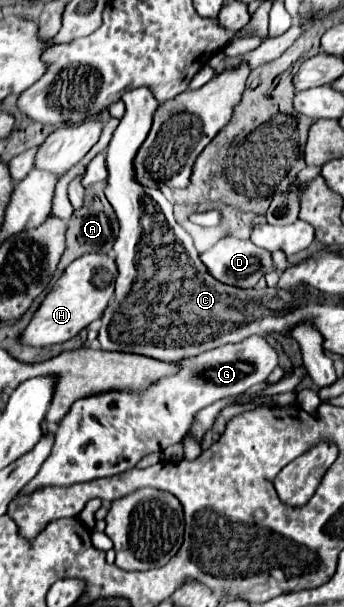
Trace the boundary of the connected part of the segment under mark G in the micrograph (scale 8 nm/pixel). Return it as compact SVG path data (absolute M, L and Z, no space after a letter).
M249 336L237 344L223 344L213 350L207 350L199 356L187 358L181 362L181 370L175 376L169 376L167 380L159 380L147 388L147 392L105 392L99 396L89 396L83 400L77 400L71 408L71 412L57 424L55 432L55 444L49 454L49 458L41 464L35 480L23 486L19 492L21 496L29 496L31 492L47 486L71 486L77 482L89 482L103 476L115 476L125 470L131 470L137 466L137 462L151 454L161 452L171 444L177 444L189 430L193 416L213 404L219 398L237 396L245 392L249 386L267 380L267 376L273 372L273 368L279 364L277 350L265 340L265 336Z

